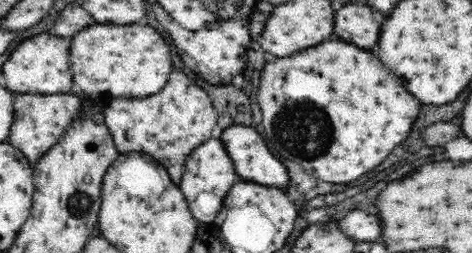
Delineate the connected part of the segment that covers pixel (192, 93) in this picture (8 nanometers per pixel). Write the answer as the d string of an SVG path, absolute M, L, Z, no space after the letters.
M172 71L156 95L142 99L112 99L104 113L119 153L147 153L160 161L172 179L176 179L176 185L180 183L184 161L190 151L204 143L204 139L218 137L214 135L219 123L212 99L182 71Z

